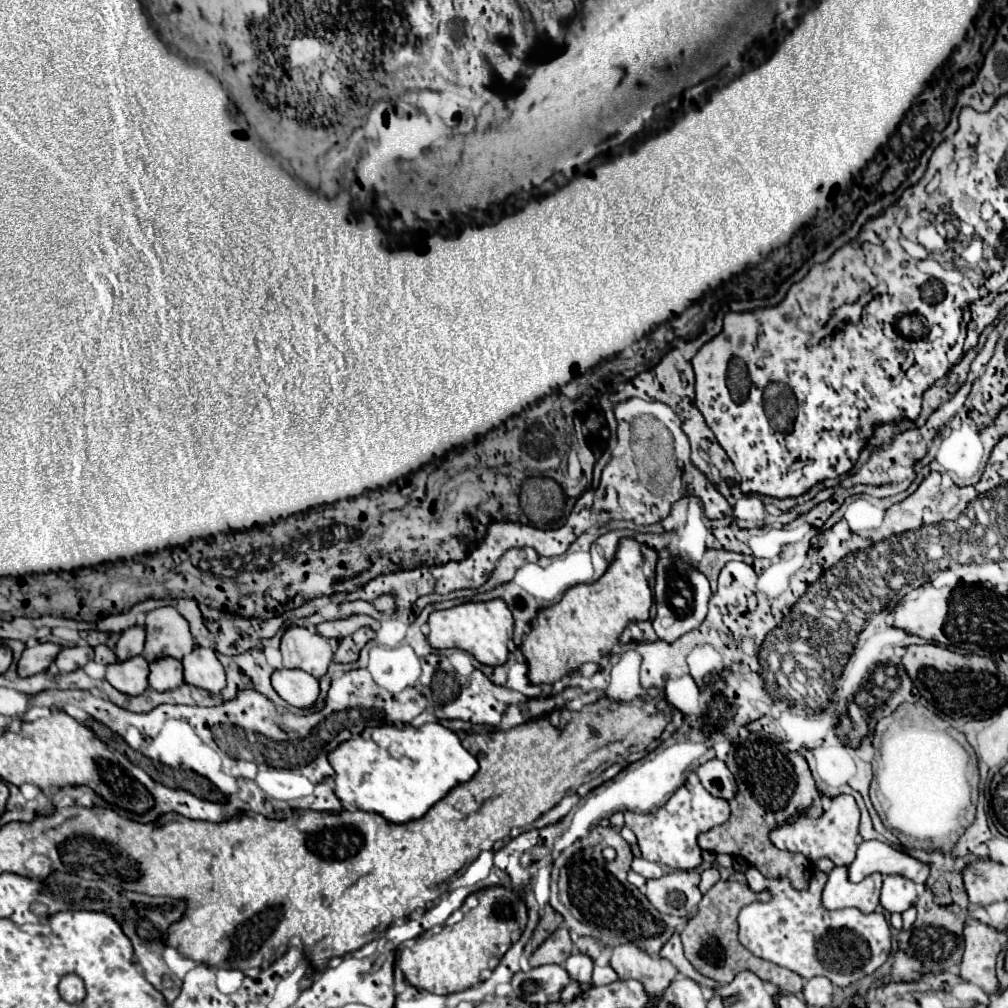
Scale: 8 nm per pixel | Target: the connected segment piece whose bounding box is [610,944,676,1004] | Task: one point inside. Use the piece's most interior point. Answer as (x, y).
(629, 961)

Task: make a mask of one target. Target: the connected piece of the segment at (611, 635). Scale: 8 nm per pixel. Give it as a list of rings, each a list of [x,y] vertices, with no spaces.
[[[620,538],[618,550],[614,560],[608,564],[606,572],[600,576],[600,580],[592,584],[578,584],[570,588],[558,604],[548,606],[548,610],[540,608],[536,616],[536,624],[532,632],[524,638],[522,642],[522,654],[526,656],[528,662],[528,678],[532,684],[554,684],[562,676],[566,676],[572,670],[572,660],[574,660],[574,672],[584,664],[584,662],[600,662],[600,652],[602,650],[612,650],[622,634],[622,630],[628,626],[632,620],[646,620],[648,610],[652,606],[652,590],[648,586],[648,580],[642,572],[644,556],[640,550],[640,542],[634,538]]]

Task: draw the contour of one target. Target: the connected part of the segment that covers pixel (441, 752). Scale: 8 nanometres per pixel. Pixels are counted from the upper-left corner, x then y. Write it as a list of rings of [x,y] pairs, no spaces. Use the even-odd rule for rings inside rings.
[[[440,722],[424,724],[420,728],[414,728],[410,724],[406,724],[404,728],[396,728],[394,724],[382,724],[376,728],[368,726],[362,730],[360,736],[336,746],[336,750],[328,754],[328,762],[336,772],[336,796],[344,804],[366,812],[376,812],[388,822],[398,824],[424,816],[426,810],[434,806],[440,798],[444,798],[454,786],[468,782],[478,772],[476,758],[466,752],[460,744],[460,738]]]

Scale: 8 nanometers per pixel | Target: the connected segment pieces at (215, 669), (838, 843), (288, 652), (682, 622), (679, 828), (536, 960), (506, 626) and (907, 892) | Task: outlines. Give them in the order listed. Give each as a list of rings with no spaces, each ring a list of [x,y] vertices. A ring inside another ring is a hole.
[[[194,648],[190,654],[182,658],[184,680],[196,688],[206,688],[212,692],[220,692],[226,686],[224,666],[216,658],[212,648]]]
[[[838,794],[830,808],[820,818],[800,816],[794,822],[784,822],[770,830],[770,840],[776,848],[788,852],[802,852],[808,860],[816,862],[818,858],[830,858],[836,866],[850,864],[858,850],[858,824],[860,824],[860,810],[856,800],[850,794]]]
[[[290,626],[280,642],[284,668],[300,668],[314,678],[322,678],[332,662],[330,640],[304,626]]]
[[[668,548],[660,550],[658,564],[656,564],[656,586],[654,586],[654,602],[658,610],[654,618],[654,630],[658,638],[666,642],[674,642],[682,634],[698,628],[706,618],[710,594],[712,590],[708,578],[696,566],[682,562],[678,556],[672,556]]]
[[[700,782],[684,784],[656,814],[638,814],[630,810],[624,812],[626,826],[636,834],[642,856],[650,862],[666,864],[676,870],[692,870],[702,864],[696,836],[726,822],[728,816],[730,816],[728,802],[724,802],[724,798],[712,798],[712,794],[708,794],[708,790],[700,786]]]
[[[560,926],[546,942],[530,956],[530,966],[542,964],[564,964],[572,954],[572,940],[566,926]]]
[[[502,598],[488,602],[464,602],[448,610],[434,610],[428,618],[430,634],[428,642],[432,648],[462,648],[470,652],[478,662],[498,666],[508,660],[508,642],[512,638],[512,612]]]
[[[890,874],[884,878],[880,904],[888,912],[904,912],[916,902],[916,884],[900,874]]]

